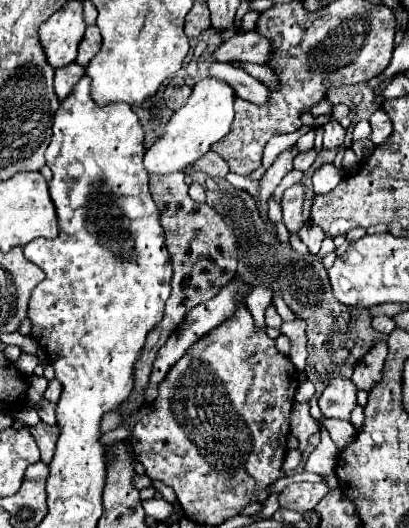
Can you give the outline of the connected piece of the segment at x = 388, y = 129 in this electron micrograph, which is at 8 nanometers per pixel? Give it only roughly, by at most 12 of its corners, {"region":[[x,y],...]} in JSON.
{"region":[[383,108],[371,114],[371,140],[381,144],[393,132],[391,120]]}

